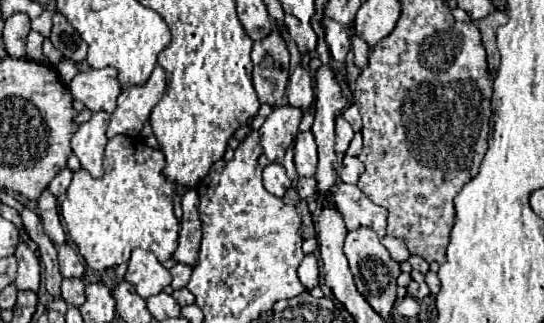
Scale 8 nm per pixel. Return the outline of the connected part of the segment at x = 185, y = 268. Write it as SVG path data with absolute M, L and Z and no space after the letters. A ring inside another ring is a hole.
M177 262L170 273L172 275L171 287L173 290L178 290L186 287L191 277L191 266L189 264L181 264Z

